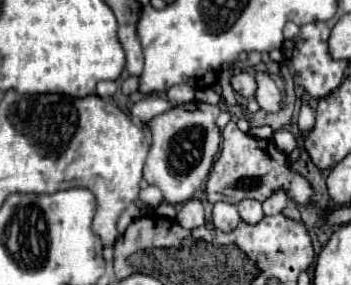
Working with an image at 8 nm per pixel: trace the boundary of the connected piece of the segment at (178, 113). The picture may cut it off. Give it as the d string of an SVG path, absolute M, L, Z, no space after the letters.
M191 102L175 106L147 122L153 134L153 142L145 162L143 178L149 184L157 186L169 204L183 204L191 200L195 190L205 182L215 162L215 154L219 152L221 146L221 130L215 124L219 114L221 114L219 106Z

